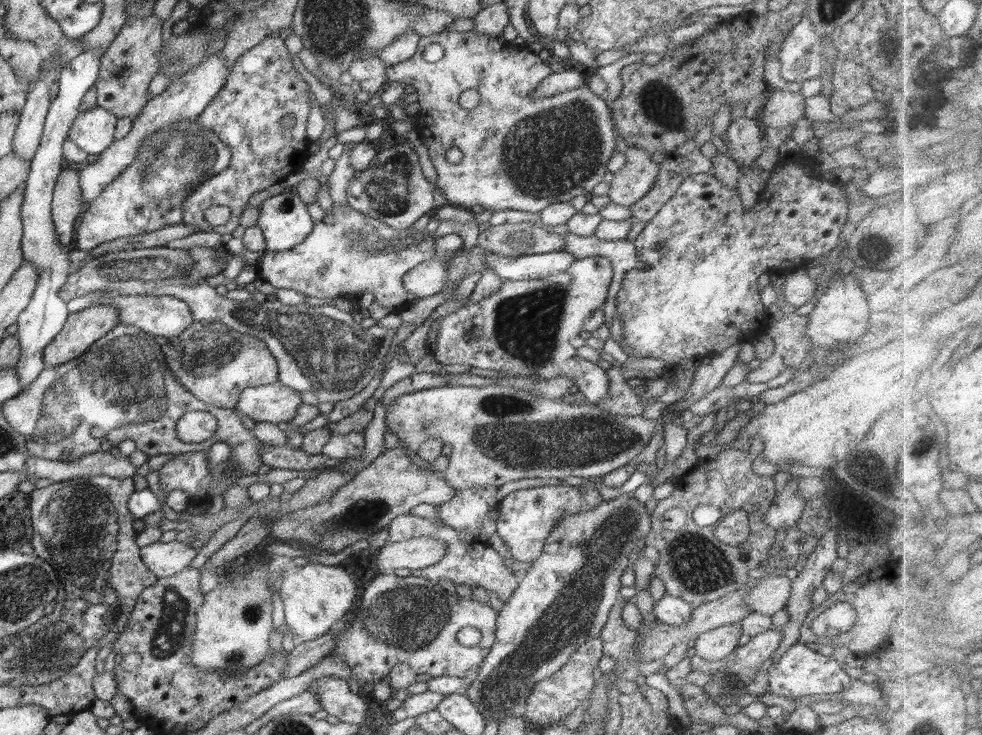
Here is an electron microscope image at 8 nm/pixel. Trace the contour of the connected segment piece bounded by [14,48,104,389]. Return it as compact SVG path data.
M101 48L82 52L78 57L71 58L71 61L60 71L57 81L60 90L58 96L50 102L42 139L40 139L41 144L31 161L30 173L25 181L24 202L20 209L23 226L21 249L23 258L35 266L38 278L28 306L19 314L18 320L15 322L18 329L14 335L19 338L20 345L20 358L16 364L16 372L22 389L28 387L29 383L34 382L40 372L45 370L43 350L63 329L70 313L67 309L67 302L59 297L59 290L67 281L68 275L75 269L69 255L72 246L61 245L50 210L53 201L53 188L65 165L63 144L67 139L70 127L80 114L79 108L82 105L83 97L90 91L90 88L95 87L102 54L104 52L101 52Z

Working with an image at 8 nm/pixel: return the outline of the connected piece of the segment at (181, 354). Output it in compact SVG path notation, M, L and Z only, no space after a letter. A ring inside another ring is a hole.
M194 321L178 336L170 337L169 341L161 346L161 349L166 356L168 369L172 371L174 378L198 400L218 409L234 409L239 394L245 388L269 385L278 381L278 363L269 353L264 341L247 334L240 334L221 322Z

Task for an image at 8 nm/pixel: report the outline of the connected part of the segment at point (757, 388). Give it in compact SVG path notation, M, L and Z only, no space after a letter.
M788 368L776 378L765 383L748 383L746 380L736 386L718 385L714 390L710 391L706 396L697 398L690 406L689 410L694 415L704 417L711 412L725 412L729 410L740 399L752 400L753 396L759 396L761 392L771 388L786 386L795 378L797 368Z

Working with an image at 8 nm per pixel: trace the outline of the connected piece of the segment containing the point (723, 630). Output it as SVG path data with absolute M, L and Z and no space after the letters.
M740 621L702 633L695 641L696 646L694 646L692 653L697 654L704 660L722 660L736 649L742 636L742 624Z

